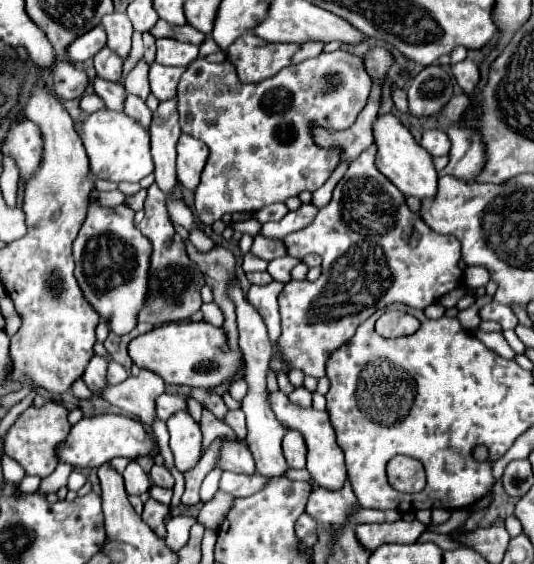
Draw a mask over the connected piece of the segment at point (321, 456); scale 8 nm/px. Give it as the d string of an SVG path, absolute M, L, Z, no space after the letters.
M281 391L269 393L269 403L271 403L271 409L273 409L275 417L281 423L285 423L289 429L297 429L297 431L303 433L305 443L307 443L307 469L309 469L313 481L319 487L325 487L329 491L339 491L347 481L347 467L345 467L343 451L335 443L335 431L333 431L329 419L327 419L327 413L325 411L315 411L313 407L309 407L309 409L297 407L297 405L289 403L287 395L281 393Z

